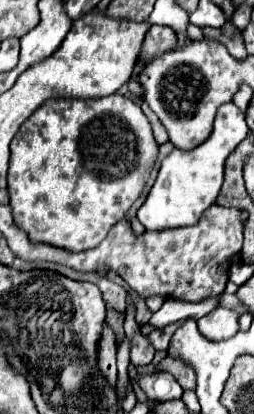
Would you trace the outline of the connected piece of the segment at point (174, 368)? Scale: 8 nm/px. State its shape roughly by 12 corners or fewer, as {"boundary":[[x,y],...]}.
{"boundary":[[167,356],[157,364],[175,376],[183,390],[195,390],[195,372],[185,362]]}

